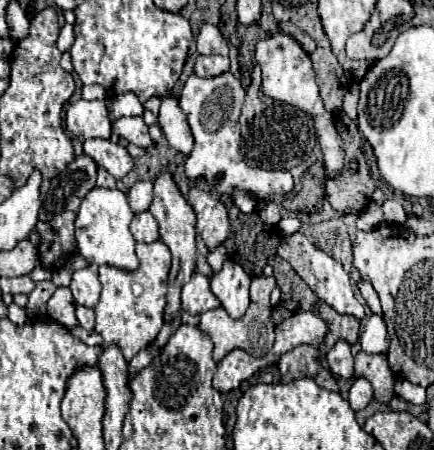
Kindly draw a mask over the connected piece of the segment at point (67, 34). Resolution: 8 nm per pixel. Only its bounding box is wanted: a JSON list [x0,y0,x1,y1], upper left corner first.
[58,24,74,52]

